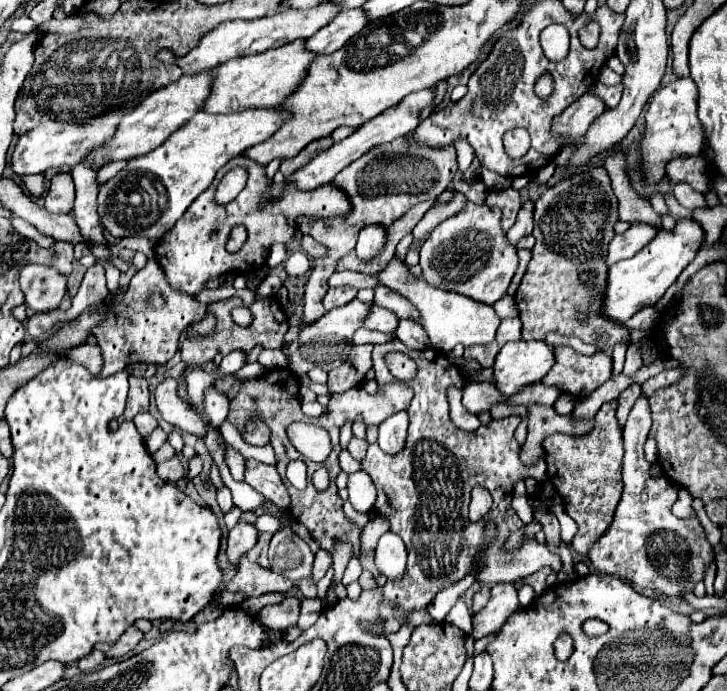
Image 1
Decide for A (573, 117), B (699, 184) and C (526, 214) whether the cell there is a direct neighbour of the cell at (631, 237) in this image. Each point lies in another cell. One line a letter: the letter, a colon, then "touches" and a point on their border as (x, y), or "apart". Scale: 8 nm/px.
A: apart
B: apart
C: apart

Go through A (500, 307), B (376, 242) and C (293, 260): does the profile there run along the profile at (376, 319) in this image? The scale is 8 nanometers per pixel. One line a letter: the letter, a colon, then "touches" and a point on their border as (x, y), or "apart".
A: apart
B: apart
C: apart

